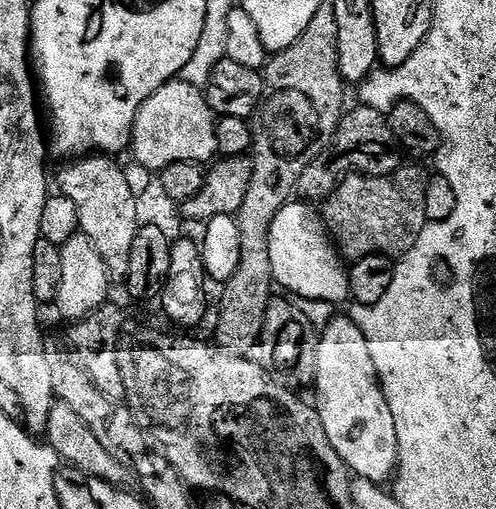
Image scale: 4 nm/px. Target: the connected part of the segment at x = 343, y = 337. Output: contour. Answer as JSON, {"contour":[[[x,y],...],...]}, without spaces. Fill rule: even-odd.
{"contour":[[[334,316],[320,330],[317,338],[317,370],[313,380],[317,389],[315,408],[319,419],[323,419],[323,431],[327,431],[331,447],[339,451],[339,459],[343,459],[350,474],[363,481],[388,482],[396,474],[399,455],[399,439],[395,439],[395,415],[391,415],[391,407],[387,407],[387,399],[375,371],[375,362],[371,360],[371,351],[367,348],[367,339],[363,339],[363,331],[359,331],[352,316]]]}

